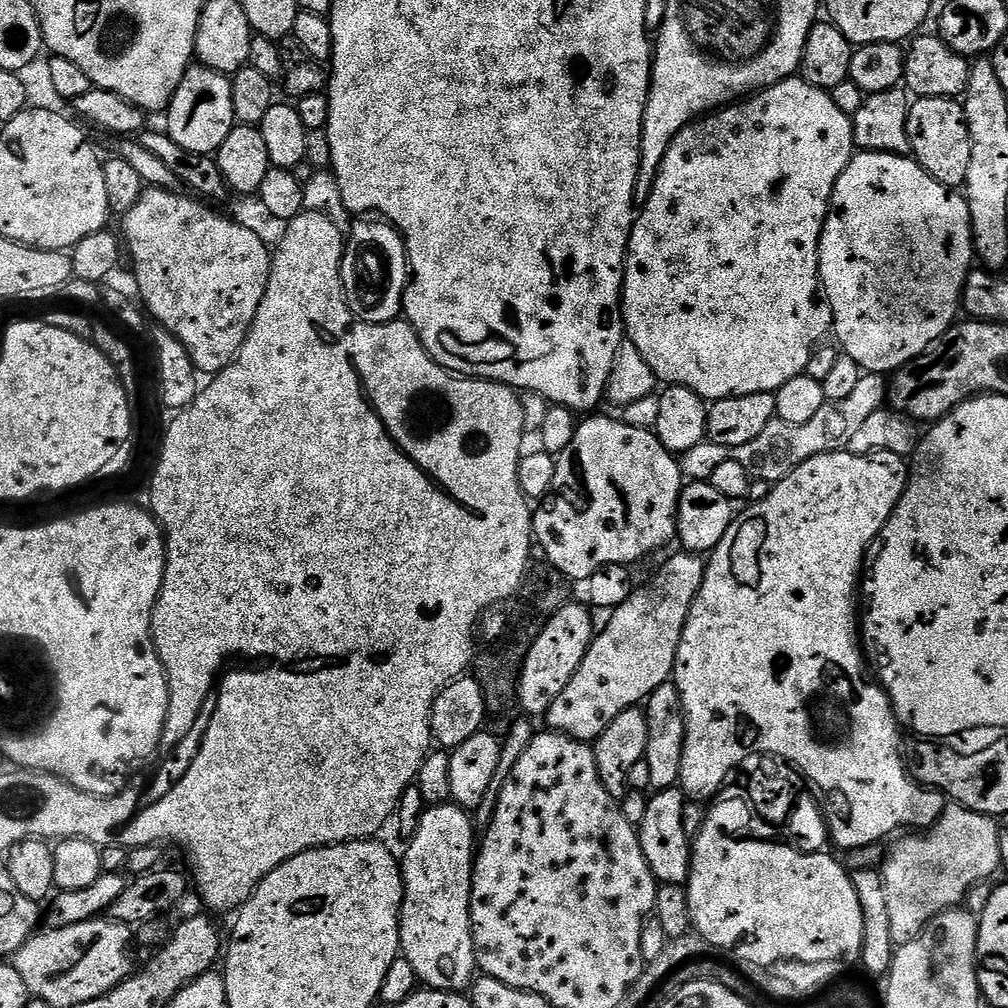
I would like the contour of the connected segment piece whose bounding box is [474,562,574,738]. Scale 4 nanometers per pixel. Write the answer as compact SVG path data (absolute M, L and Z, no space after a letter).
M547 562L533 563L524 576L524 583L520 585L515 601L520 613L513 618L504 640L498 641L489 652L481 651L474 661L474 679L482 686L482 694L486 698L491 731L501 738L507 736L518 719L520 675L530 654L530 646L534 646L538 634L542 634L546 622L550 622L550 618L554 618L554 614L558 614L558 610L562 610L562 606L573 599L572 588L573 581L562 574L562 570Z

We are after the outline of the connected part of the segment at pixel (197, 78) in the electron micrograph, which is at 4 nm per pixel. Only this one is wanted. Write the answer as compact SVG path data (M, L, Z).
M190 66L178 86L178 90L172 96L172 100L167 106L166 117L168 116L168 128L166 135L182 150L190 150L194 154L213 155L226 142L226 138L231 134L236 124L236 115L234 114L234 102L232 101L232 81L225 73L216 72L213 68L203 66Z

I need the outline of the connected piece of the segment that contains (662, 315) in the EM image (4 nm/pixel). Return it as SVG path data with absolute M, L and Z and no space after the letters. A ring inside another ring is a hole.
M789 78L751 98L725 106L688 124L676 135L652 183L650 198L635 217L624 266L622 311L626 336L655 370L657 381L689 388L706 402L711 402L759 392L774 394L783 384L790 382L790 378L807 373L812 353L832 328L832 310L822 295L820 283L820 235L828 217L828 207L832 204L834 186L853 155L851 116L842 114L842 110L834 106L831 91L807 84L802 78Z

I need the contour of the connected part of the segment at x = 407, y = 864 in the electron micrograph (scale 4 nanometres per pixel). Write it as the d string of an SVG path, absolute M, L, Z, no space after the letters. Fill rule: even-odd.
M455 802L437 804L427 809L428 813L420 820L412 841L408 844L404 856L402 852L402 871L404 874L404 905L400 911L400 950L403 959L410 962L416 971L416 979L421 985L429 988L437 988L443 992L464 992L473 983L477 975L476 951L472 941L472 866L474 863L474 849L478 844L478 836L474 831L474 820L465 809Z

